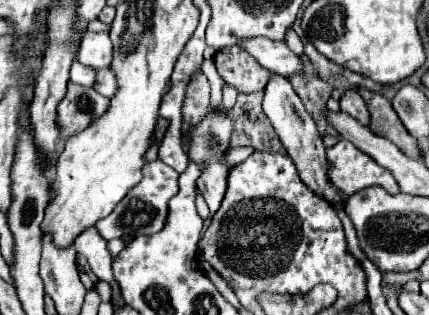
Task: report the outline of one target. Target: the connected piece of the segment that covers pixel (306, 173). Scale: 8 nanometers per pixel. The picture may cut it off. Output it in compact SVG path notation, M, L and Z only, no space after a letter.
M271 74L269 82L267 82L267 88L265 88L265 96L263 96L263 112L271 120L279 140L283 142L283 146L287 150L287 156L295 162L301 180L311 190L321 194L327 202L343 206L343 198L341 198L339 190L327 178L327 158L325 158L325 146L323 146L321 134L317 132L317 126L315 126L313 118L307 114L303 102L299 100L299 96L295 94L293 86L289 84L289 80L285 76Z

